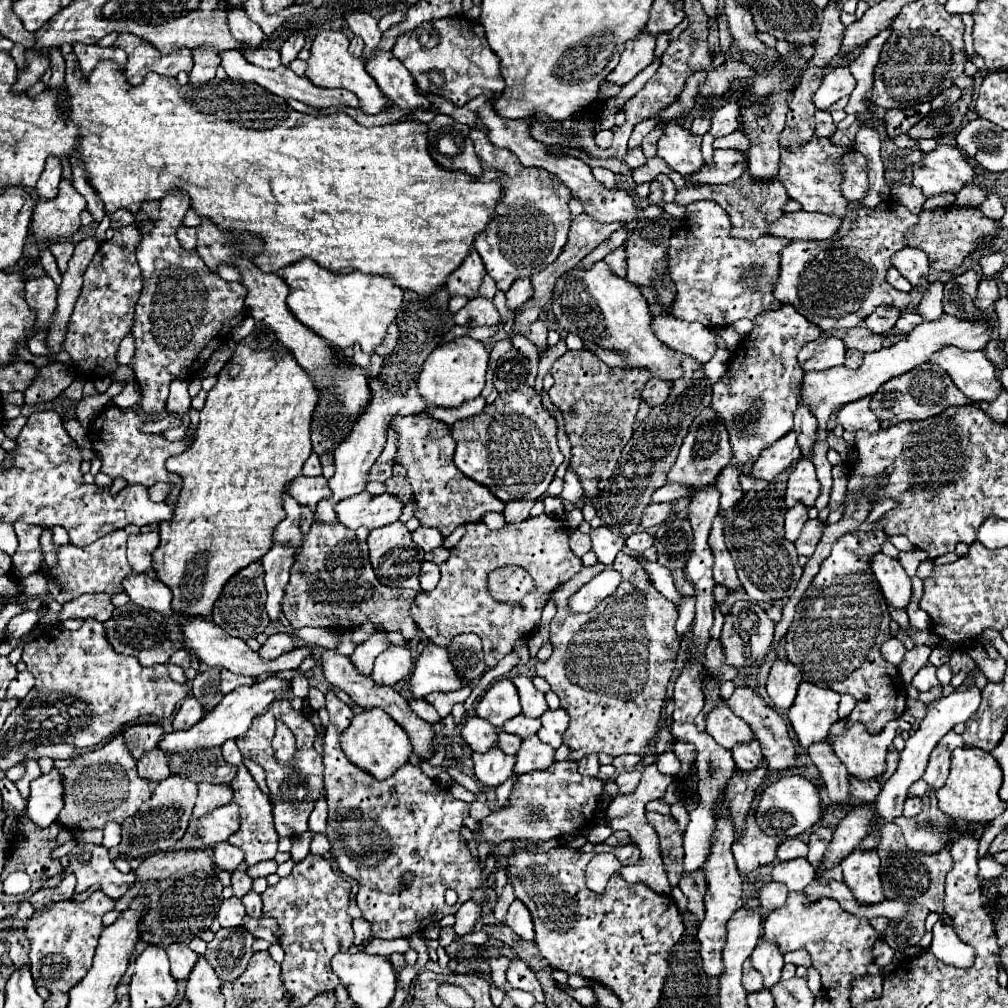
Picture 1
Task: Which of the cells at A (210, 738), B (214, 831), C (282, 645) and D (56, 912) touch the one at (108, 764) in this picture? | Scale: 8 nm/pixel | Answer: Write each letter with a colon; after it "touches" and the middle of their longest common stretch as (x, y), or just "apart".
A: apart
B: apart
C: apart
D: apart

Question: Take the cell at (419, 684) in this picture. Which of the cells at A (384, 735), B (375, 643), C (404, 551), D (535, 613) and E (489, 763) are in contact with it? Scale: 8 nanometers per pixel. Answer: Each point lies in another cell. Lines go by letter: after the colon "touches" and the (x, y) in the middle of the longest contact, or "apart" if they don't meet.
A: apart
B: apart
C: apart
D: touches (436, 644)
E: apart

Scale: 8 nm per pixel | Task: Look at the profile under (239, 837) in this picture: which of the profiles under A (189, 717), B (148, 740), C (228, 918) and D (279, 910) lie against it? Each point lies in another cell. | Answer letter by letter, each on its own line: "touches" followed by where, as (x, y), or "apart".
A: apart
B: apart
C: apart
D: apart

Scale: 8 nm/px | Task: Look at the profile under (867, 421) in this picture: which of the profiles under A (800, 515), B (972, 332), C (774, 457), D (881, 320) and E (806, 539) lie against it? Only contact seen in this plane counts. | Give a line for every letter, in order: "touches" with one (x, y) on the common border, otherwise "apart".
A: apart
B: touches (853, 401)
C: apart
D: apart
E: apart

